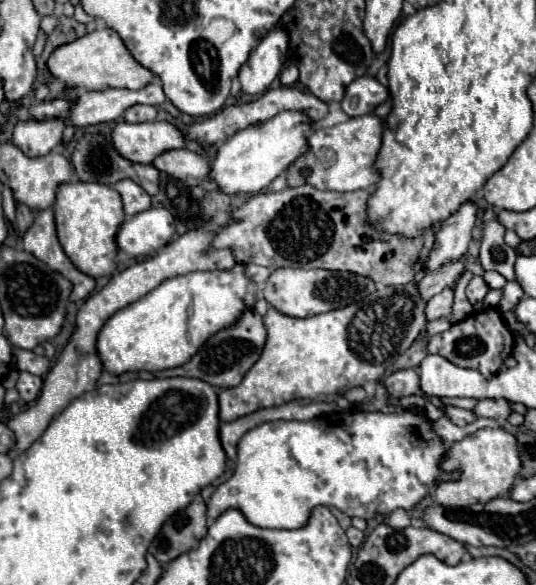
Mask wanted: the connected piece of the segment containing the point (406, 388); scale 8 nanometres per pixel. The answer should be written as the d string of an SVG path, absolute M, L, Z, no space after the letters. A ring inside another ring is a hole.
M398 370L384 380L390 396L422 395L420 389L420 376L416 370Z

